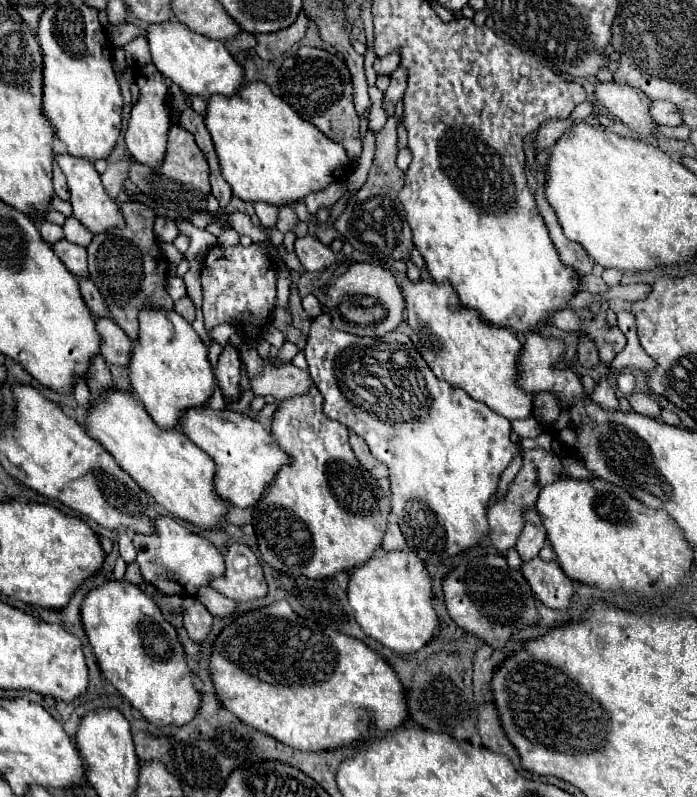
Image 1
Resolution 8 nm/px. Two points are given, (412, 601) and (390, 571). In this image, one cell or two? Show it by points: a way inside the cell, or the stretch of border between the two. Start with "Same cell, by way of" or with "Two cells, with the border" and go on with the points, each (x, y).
Same cell, by way of (415, 596)

